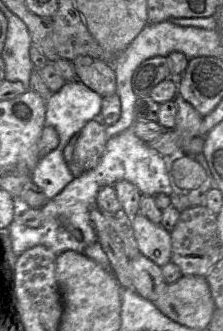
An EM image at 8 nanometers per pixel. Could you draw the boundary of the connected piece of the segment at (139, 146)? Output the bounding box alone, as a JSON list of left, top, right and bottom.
[41,127,174,246]

